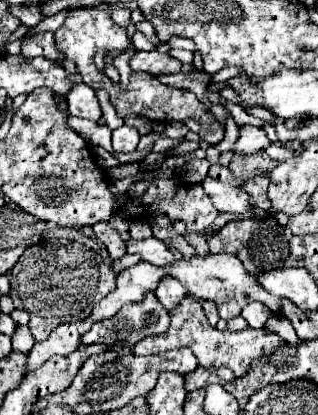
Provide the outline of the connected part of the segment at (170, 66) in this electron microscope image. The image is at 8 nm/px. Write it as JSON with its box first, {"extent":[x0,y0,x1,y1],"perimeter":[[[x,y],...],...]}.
{"extent":[130,50,182,76],"perimeter":[[[150,50],[150,52],[136,52],[130,58],[130,66],[132,70],[148,70],[150,74],[162,76],[162,74],[178,74],[182,70],[182,62],[172,58],[170,54],[162,54],[158,50]]]}

